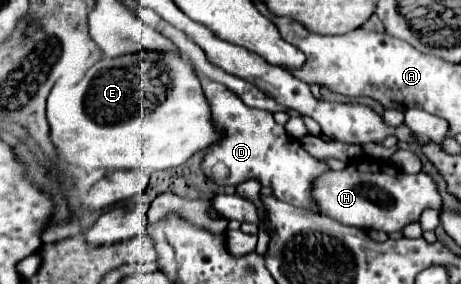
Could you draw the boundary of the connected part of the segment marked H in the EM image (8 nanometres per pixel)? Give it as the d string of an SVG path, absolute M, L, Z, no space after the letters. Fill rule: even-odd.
M359 157L351 161L343 171L327 171L311 183L311 197L315 201L315 209L319 215L331 217L343 225L359 227L365 231L403 231L409 223L419 221L421 213L425 209L437 209L441 211L443 199L437 191L437 185L427 173L417 173L417 175L407 175L403 171L397 171L393 165L385 161L377 161L371 157ZM369 189L381 189L389 195L393 201L391 207L379 205L371 195Z

